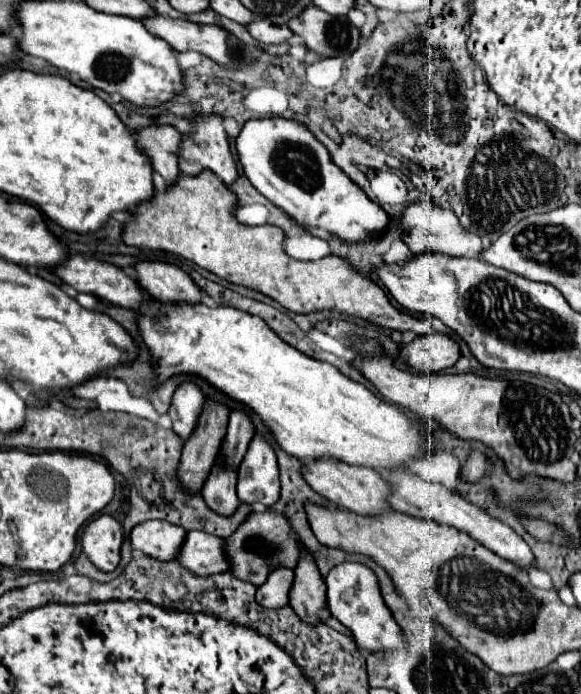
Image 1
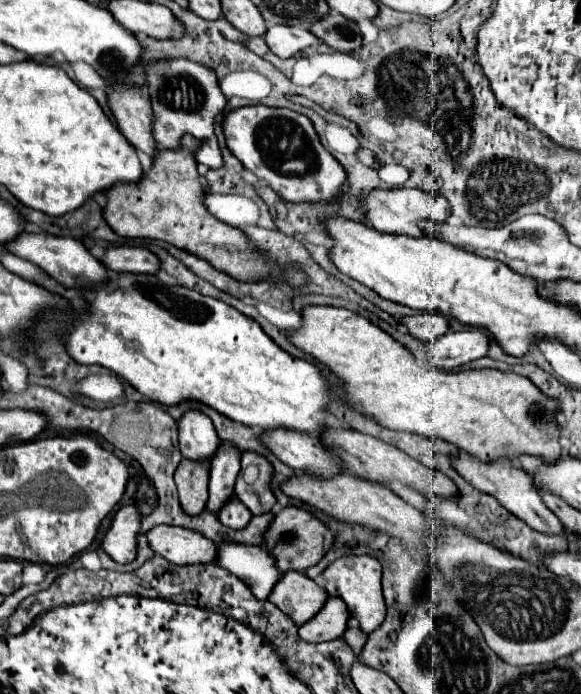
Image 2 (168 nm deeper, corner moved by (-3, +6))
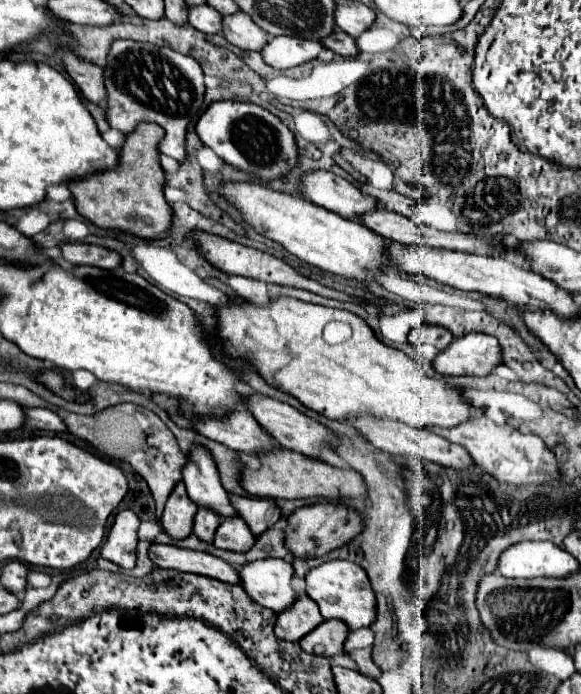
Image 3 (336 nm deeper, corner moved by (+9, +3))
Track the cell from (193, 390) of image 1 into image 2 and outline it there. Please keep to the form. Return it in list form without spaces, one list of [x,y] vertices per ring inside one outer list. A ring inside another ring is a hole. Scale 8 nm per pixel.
[[[188,411],[180,421],[180,451],[190,461],[212,461],[218,447],[220,437],[216,435],[216,429],[200,411]]]

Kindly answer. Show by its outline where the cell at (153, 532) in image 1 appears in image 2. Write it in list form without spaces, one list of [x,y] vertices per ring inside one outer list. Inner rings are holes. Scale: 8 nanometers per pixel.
[[[160,525],[148,531],[148,541],[154,553],[162,555],[174,565],[196,565],[196,563],[214,563],[218,549],[206,537],[184,529],[168,529]]]

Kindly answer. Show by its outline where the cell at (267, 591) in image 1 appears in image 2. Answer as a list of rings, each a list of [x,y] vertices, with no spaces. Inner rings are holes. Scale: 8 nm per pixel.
[[[292,571],[284,573],[276,589],[268,597],[276,607],[280,607],[298,627],[310,621],[326,603],[328,593],[304,573]]]

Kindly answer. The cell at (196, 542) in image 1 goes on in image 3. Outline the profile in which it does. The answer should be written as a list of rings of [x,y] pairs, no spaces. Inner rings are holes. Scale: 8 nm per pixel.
[[[264,558],[244,564],[240,570],[240,584],[248,598],[264,608],[282,612],[296,600],[290,586],[292,564],[282,558]]]

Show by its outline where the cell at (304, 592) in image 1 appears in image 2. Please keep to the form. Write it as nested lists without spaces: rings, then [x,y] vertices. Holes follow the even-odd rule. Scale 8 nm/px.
[[[330,597],[324,605],[324,609],[308,623],[304,623],[298,629],[300,639],[308,643],[322,643],[322,641],[334,641],[340,639],[346,631],[348,623],[348,607],[338,601],[338,597]]]

